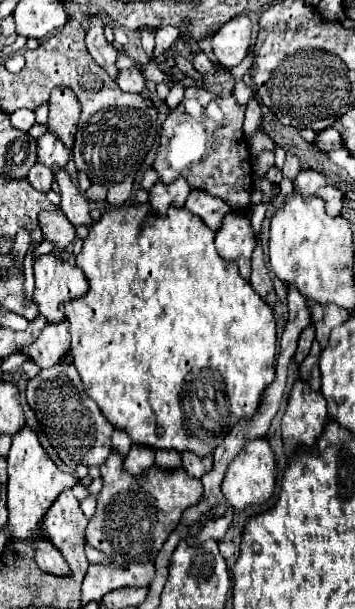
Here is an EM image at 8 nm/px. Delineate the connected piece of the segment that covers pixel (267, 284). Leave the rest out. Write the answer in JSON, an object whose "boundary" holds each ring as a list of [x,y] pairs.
{"boundary":[[[257,244],[253,250],[253,274],[251,274],[249,284],[271,308],[275,306],[275,290],[269,276],[269,268],[265,264],[265,254],[263,254],[261,244]]]}

